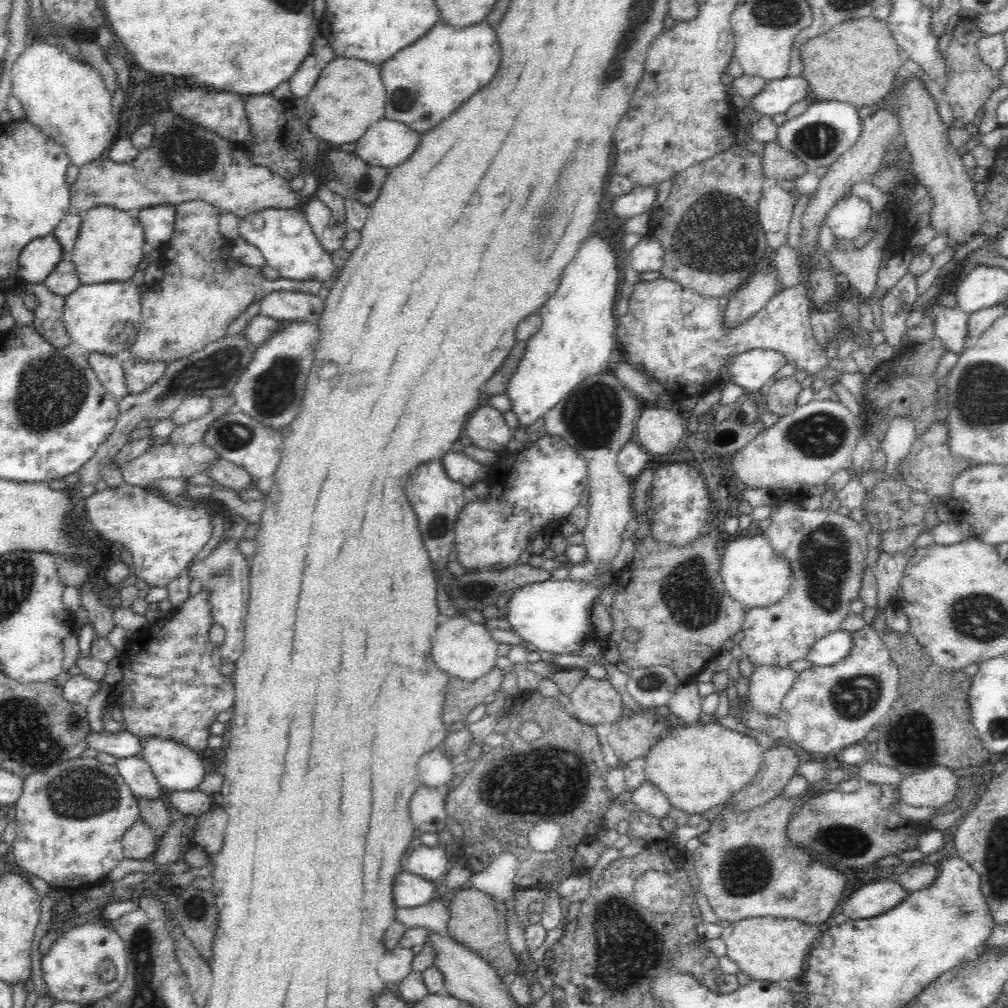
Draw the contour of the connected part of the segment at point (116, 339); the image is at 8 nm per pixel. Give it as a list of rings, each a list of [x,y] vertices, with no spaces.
[[[130,280],[102,281],[99,284],[81,284],[65,296],[62,322],[65,324],[73,346],[83,353],[114,356],[130,349],[137,340],[141,320],[142,292]]]

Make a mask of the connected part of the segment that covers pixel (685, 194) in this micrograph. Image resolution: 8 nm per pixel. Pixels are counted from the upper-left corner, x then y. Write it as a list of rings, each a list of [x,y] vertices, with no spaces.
[[[738,144],[732,145],[725,151],[719,152],[717,155],[711,156],[709,159],[703,160],[701,163],[692,165],[685,171],[678,173],[674,177],[674,180],[672,180],[672,184],[668,199],[657,210],[651,212],[649,221],[648,234],[658,240],[665,250],[664,264],[659,273],[661,274],[661,277],[674,280],[686,289],[692,290],[694,293],[698,293],[703,297],[724,299],[725,295],[732,295],[739,287],[750,280],[751,276],[754,275],[754,271],[757,268],[758,263],[766,260],[771,253],[768,245],[768,239],[766,239],[766,234],[764,233],[764,229],[762,229],[762,224],[760,224],[758,214],[760,197],[765,185],[767,184],[764,175],[762,175],[761,155],[746,151]]]

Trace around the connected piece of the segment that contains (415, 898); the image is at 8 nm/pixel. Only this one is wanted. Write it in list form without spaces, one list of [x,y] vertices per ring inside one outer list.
[[[400,870],[392,878],[392,901],[394,908],[414,908],[428,903],[434,892],[435,882],[417,874]]]

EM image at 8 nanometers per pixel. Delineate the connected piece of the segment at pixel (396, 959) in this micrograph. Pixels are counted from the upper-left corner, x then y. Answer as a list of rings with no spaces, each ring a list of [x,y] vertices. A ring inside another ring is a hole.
[[[397,946],[392,950],[387,950],[378,962],[378,977],[380,977],[387,986],[391,983],[398,984],[411,973],[413,958],[414,954],[411,948]]]

